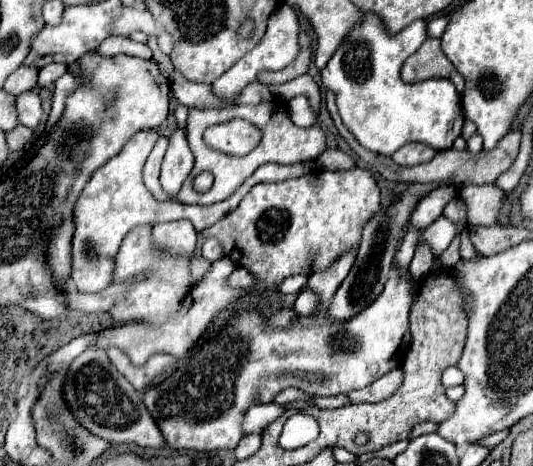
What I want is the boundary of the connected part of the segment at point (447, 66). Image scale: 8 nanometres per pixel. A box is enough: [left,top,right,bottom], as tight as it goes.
[401,39,463,83]

